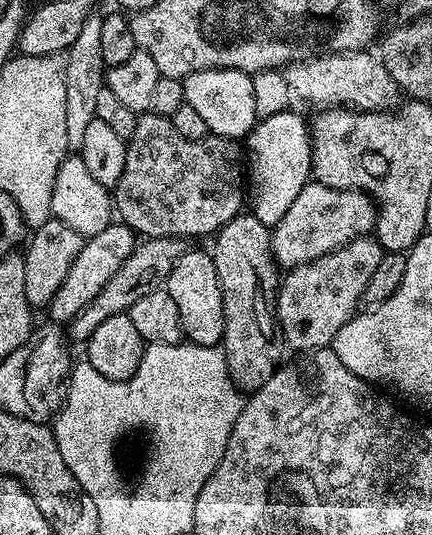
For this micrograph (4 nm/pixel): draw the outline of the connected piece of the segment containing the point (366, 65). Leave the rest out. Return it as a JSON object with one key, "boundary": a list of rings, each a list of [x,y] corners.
{"boundary":[[[371,50],[334,51],[299,63],[289,63],[283,72],[291,94],[298,100],[317,103],[320,109],[346,107],[354,111],[388,111],[401,102],[402,92]]]}

